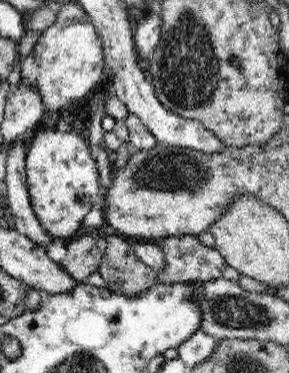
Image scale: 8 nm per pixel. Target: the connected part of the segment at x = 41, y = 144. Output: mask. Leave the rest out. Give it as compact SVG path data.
M40 125L34 131L34 134L28 136L28 150L26 153L26 182L32 209L38 222L41 223L43 230L51 240L57 238L64 241L78 231L84 223L84 217L91 211L97 195L99 195L99 171L97 163L93 159L87 140L80 135L80 128L63 130L48 129Z

